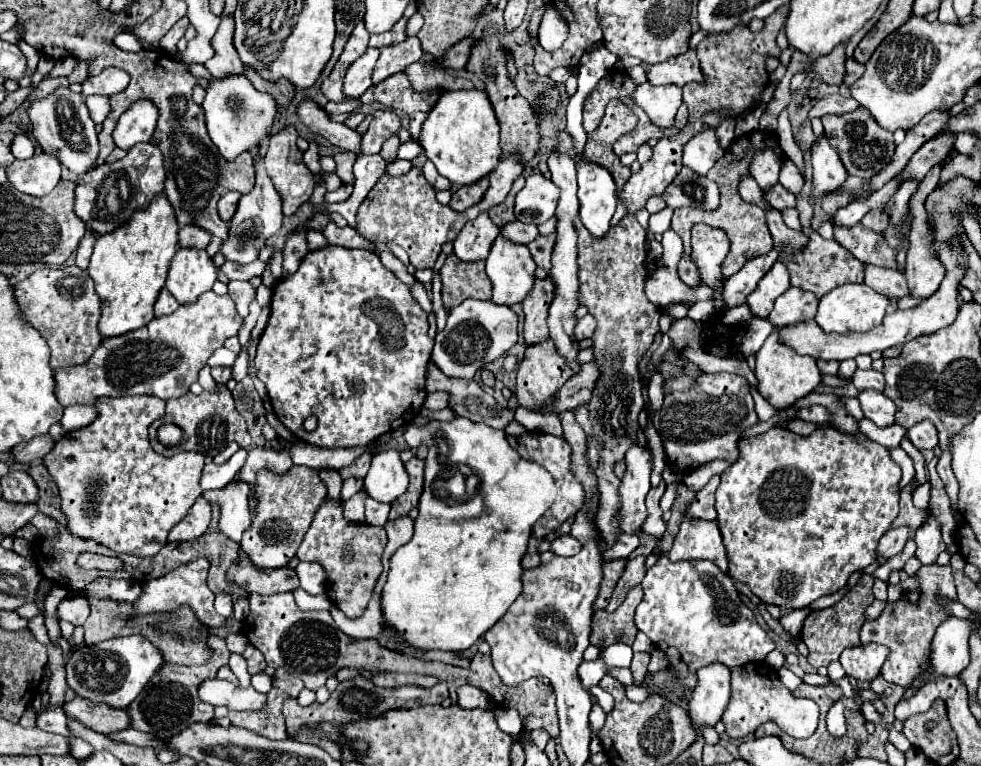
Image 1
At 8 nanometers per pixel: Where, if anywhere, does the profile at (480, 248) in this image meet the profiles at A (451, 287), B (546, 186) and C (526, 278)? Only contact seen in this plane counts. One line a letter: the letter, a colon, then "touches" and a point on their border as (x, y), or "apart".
A: touches (466, 261)
B: apart
C: touches (490, 246)

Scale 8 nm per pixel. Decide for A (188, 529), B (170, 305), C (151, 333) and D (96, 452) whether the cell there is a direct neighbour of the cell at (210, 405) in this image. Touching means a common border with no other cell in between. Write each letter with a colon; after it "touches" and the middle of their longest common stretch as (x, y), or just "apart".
A: apart
B: apart
C: touches (178, 397)
D: touches (165, 454)

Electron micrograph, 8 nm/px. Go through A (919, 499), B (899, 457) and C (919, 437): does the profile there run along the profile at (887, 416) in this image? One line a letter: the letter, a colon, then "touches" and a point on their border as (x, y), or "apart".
A: apart
B: apart
C: apart

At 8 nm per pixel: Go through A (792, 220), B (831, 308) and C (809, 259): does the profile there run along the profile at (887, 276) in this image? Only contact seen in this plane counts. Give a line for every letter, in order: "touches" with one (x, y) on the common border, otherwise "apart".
A: apart
B: touches (876, 291)
C: touches (864, 273)

